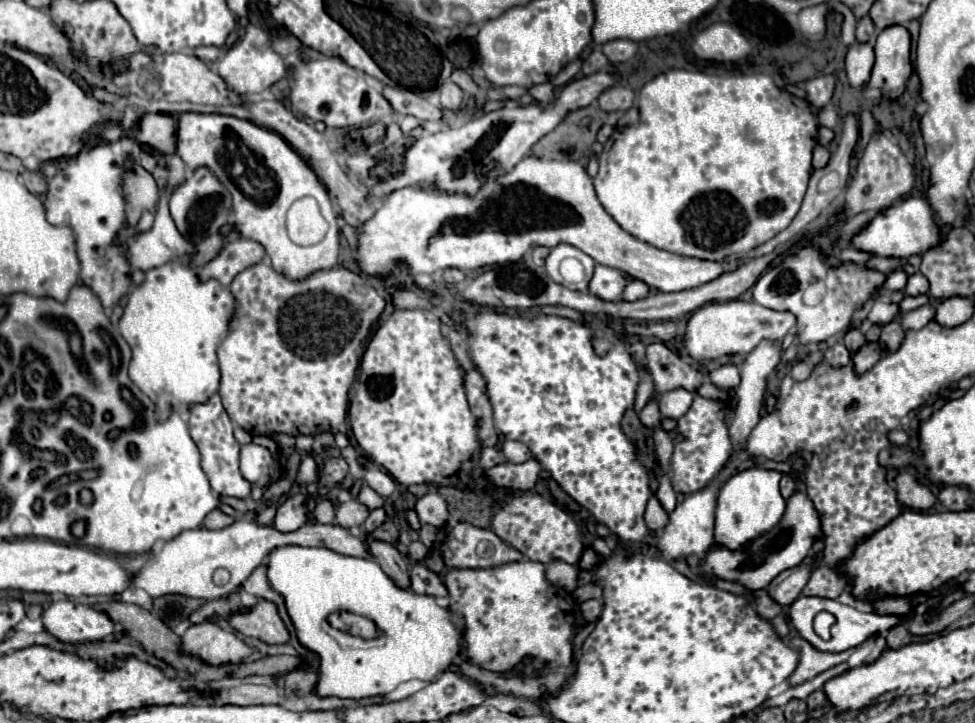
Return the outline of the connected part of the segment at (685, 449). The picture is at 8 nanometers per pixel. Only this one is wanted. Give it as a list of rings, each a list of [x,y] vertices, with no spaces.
[[[694,396],[690,410],[678,420],[676,432],[682,436],[682,442],[674,444],[674,454],[672,454],[672,488],[676,494],[690,496],[698,490],[704,490],[724,470],[732,454],[736,454],[736,446],[730,440],[724,418],[726,418],[726,406],[720,400]]]

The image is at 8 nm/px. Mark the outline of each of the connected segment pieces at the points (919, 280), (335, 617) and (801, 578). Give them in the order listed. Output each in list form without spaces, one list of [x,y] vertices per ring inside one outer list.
[[[916,272],[916,274],[908,276],[908,284],[906,284],[906,290],[904,292],[910,294],[910,296],[928,294],[928,280],[920,272]]]
[[[338,612],[328,616],[328,624],[340,632],[370,640],[370,638],[378,638],[380,630],[376,628],[376,624],[364,616],[356,616],[356,614],[348,614],[348,612]]]
[[[808,564],[788,568],[770,582],[768,594],[778,604],[792,604],[802,594],[804,586],[808,584],[810,574],[812,574],[812,566],[808,566]]]

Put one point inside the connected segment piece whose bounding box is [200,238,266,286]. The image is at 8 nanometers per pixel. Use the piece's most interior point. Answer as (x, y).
(235, 256)

